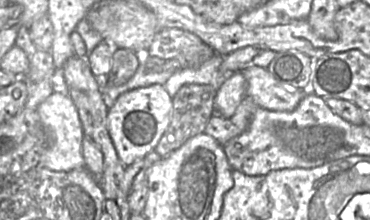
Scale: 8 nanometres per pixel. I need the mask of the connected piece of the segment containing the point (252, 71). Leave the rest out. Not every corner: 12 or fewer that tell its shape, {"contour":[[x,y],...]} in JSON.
{"contour":[[241,70],[258,107],[294,111],[308,90],[289,89],[267,70]]}

